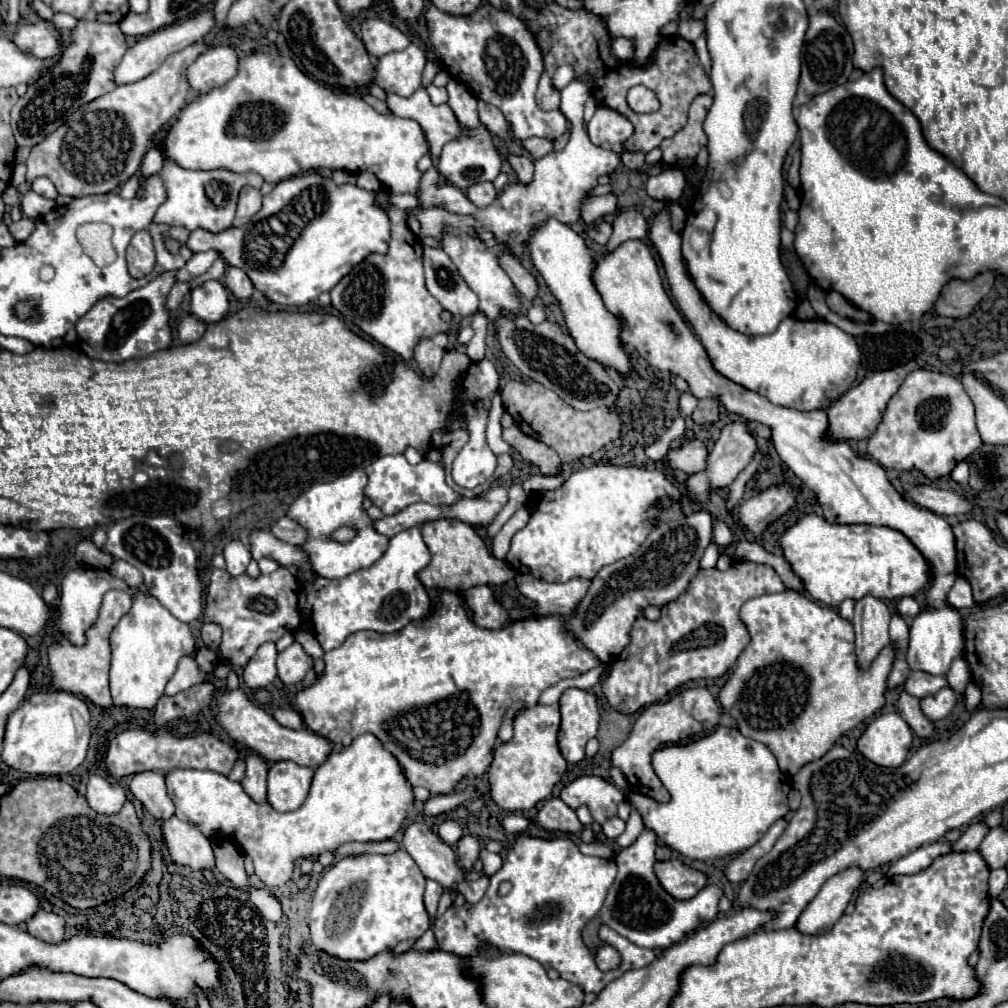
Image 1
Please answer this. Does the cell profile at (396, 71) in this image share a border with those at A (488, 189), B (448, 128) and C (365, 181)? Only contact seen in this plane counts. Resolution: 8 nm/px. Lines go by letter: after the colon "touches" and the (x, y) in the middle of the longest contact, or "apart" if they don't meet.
A: apart
B: touches (404, 95)
C: apart

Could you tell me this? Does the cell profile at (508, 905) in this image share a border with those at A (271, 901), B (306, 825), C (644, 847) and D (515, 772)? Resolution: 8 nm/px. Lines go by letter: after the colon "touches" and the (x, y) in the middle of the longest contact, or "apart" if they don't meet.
A: apart
B: apart
C: touches (609, 887)
D: apart

